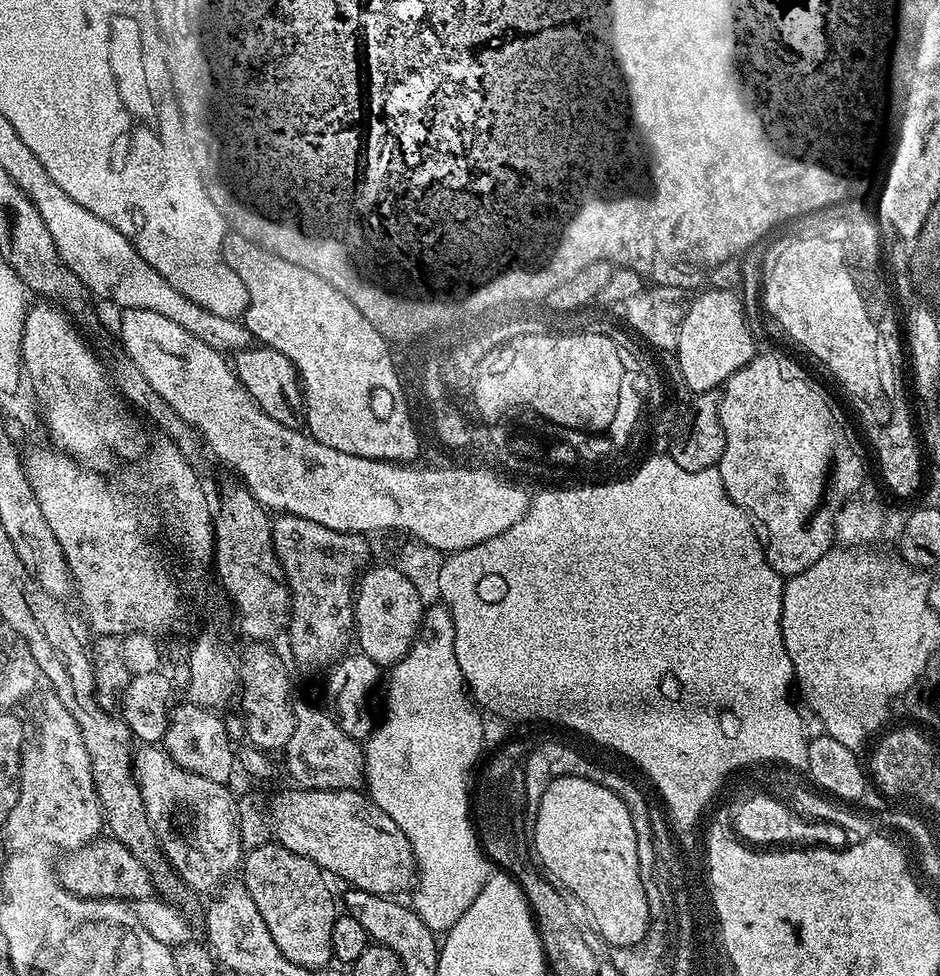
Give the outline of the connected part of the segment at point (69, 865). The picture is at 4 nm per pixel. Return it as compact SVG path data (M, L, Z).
M97 838L85 848L77 848L65 855L58 875L64 882L64 888L76 896L87 896L90 900L122 900L135 902L137 900L151 900L154 896L154 877L147 866L122 843L115 838Z

